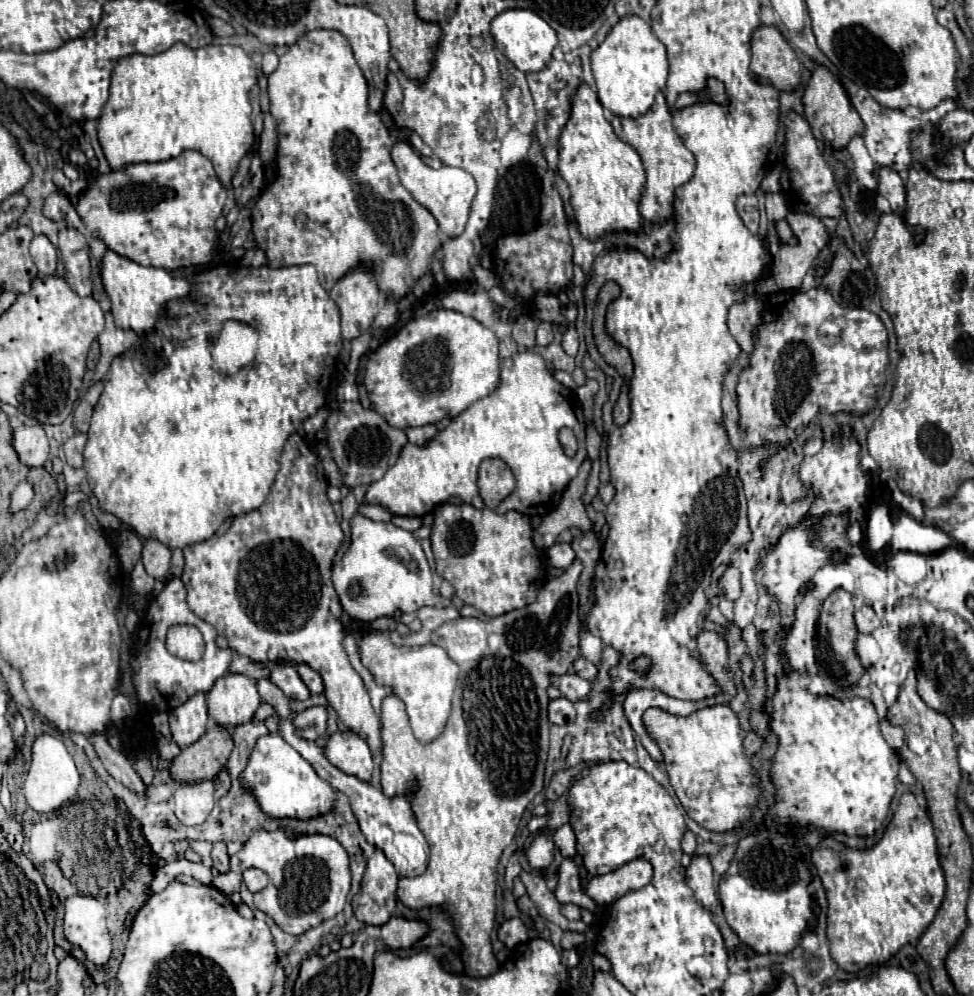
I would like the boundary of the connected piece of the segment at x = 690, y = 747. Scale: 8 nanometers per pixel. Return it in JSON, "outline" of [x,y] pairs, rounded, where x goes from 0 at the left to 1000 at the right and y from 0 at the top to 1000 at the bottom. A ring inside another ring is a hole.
{"outline":[[[668,710],[660,716],[660,728],[666,740],[677,748],[689,788],[711,824],[722,832],[744,836],[771,822],[771,814],[779,808],[783,792],[763,752],[763,732],[751,710],[724,710],[705,720]]]}

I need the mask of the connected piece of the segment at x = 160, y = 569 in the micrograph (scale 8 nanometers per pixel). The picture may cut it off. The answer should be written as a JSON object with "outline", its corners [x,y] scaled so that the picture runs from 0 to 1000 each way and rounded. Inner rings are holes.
{"outline":[[[153,541],[147,547],[145,561],[147,561],[147,567],[149,567],[149,571],[151,571],[153,577],[157,577],[159,581],[167,581],[167,583],[176,581],[176,577],[174,577],[176,553],[167,545],[163,545],[159,541]]]}

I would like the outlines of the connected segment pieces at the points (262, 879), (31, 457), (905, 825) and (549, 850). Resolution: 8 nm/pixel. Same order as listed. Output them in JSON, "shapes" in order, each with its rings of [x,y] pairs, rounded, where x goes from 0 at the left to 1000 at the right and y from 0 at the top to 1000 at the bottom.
{"shapes":[[[[254,872],[254,874],[249,877],[249,887],[254,889],[254,893],[256,893],[258,897],[264,897],[264,895],[268,895],[268,893],[274,891],[276,881],[274,881],[274,877],[268,874],[268,872]]],[[[42,427],[15,431],[13,449],[15,449],[22,465],[26,465],[30,469],[42,469],[50,461],[50,441]]],[[[937,796],[923,800],[915,826],[896,850],[874,854],[870,848],[847,840],[833,852],[833,864],[849,895],[853,961],[870,977],[913,965],[935,941],[944,941],[954,931],[970,899],[958,826]]],[[[557,838],[557,842],[549,842],[545,850],[541,852],[541,864],[545,872],[562,872],[570,860],[570,848],[568,842]]]]}

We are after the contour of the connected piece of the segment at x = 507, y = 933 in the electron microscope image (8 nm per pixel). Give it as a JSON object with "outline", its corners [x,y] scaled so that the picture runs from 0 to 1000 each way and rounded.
{"outline":[[[527,921],[527,923],[521,923],[514,931],[512,931],[512,943],[525,953],[533,947],[539,947],[539,941],[543,941],[543,931],[533,923],[533,921]]]}

